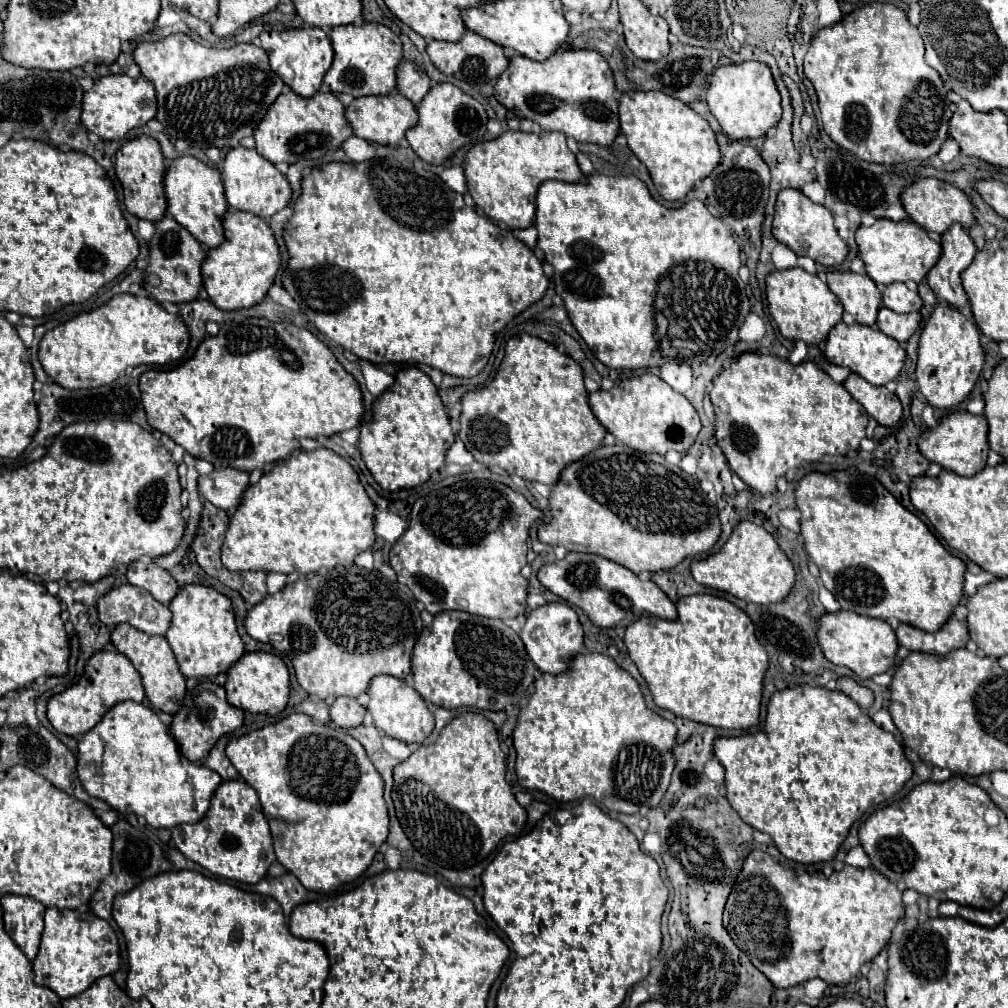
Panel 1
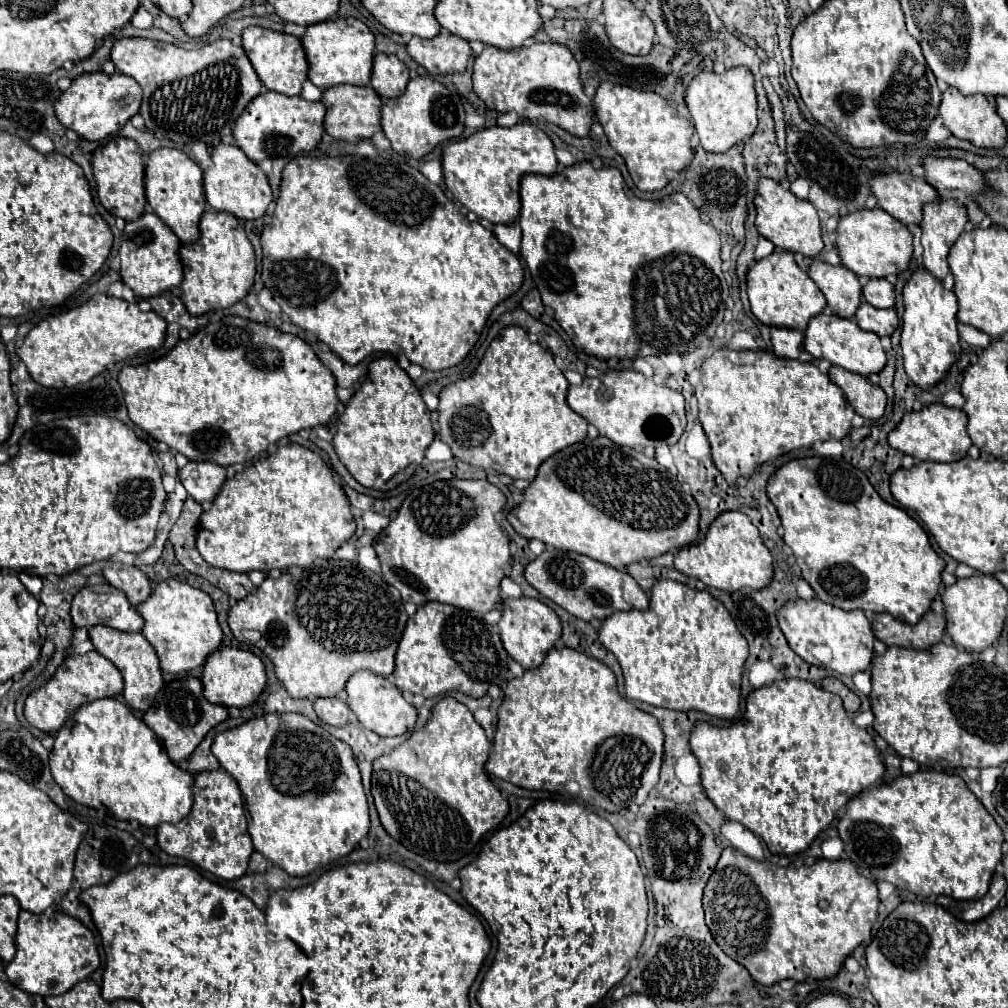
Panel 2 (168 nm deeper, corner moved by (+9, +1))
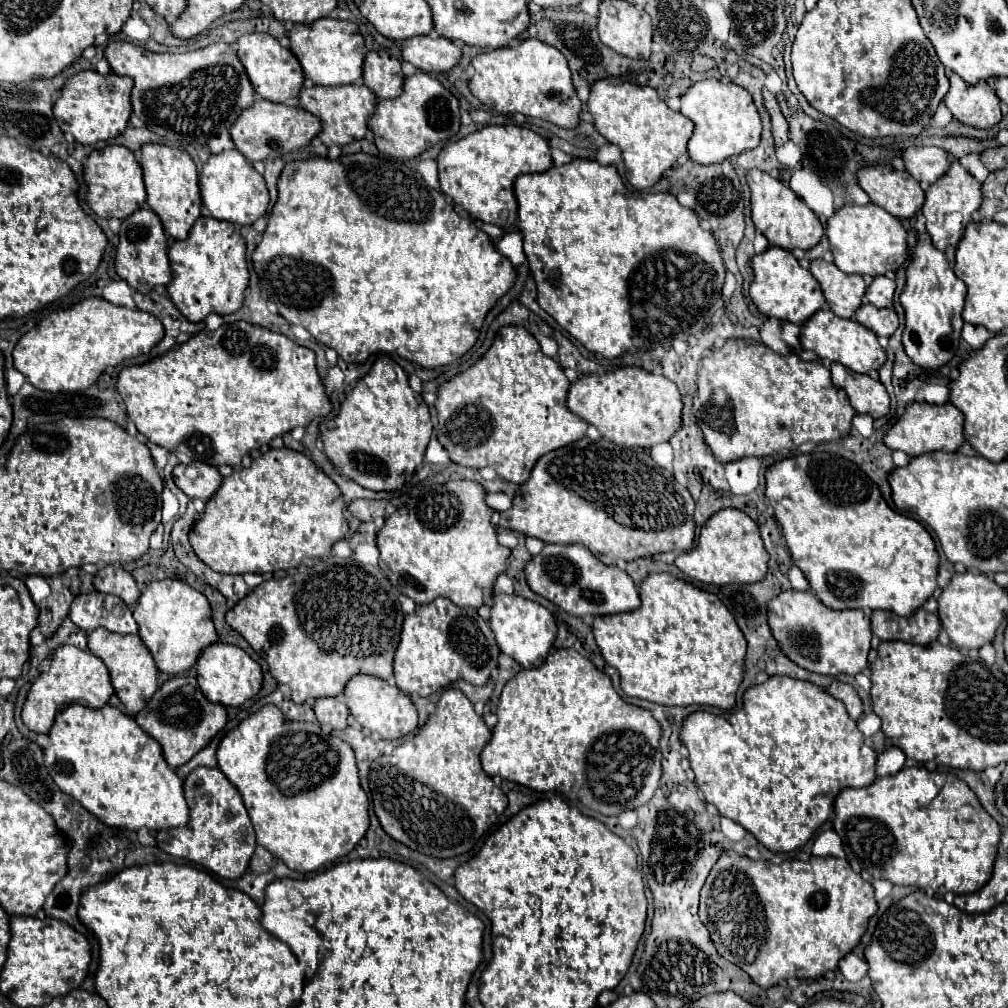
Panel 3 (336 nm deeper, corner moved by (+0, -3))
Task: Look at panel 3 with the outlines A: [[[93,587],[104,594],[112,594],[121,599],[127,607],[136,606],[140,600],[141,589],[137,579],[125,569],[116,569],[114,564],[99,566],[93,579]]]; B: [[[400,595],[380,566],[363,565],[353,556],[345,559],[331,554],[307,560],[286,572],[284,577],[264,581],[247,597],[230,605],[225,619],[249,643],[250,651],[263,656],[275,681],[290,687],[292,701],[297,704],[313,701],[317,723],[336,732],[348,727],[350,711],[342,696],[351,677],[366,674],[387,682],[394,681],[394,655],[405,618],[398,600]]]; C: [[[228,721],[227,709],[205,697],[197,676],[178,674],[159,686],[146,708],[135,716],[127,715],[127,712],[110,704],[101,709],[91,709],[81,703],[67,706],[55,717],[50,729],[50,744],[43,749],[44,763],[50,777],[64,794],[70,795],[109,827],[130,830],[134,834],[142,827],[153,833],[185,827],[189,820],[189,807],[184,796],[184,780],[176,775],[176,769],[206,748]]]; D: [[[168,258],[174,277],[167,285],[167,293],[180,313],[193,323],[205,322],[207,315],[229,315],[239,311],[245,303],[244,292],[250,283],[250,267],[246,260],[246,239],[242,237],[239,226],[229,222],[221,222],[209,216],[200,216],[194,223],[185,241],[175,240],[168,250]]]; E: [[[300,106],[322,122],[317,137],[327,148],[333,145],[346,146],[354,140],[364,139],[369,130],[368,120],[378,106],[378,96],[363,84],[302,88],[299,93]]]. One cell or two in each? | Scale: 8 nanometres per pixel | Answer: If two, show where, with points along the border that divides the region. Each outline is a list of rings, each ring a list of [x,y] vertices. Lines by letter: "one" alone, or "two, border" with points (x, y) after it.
A: one
B: two, border (341, 697), (339, 695), (323, 696), (313, 701)
C: two, border (135, 716), (134, 720), (161, 746), (163, 758), (175, 770)
D: one
E: one

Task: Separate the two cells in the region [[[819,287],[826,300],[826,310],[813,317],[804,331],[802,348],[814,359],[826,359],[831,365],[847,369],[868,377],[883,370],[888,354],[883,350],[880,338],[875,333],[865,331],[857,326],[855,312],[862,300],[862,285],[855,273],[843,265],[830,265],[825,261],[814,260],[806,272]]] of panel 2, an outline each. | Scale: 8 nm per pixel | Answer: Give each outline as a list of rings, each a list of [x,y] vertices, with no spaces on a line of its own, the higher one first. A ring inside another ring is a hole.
[[[814,260],[806,272],[826,300],[826,311],[853,319],[862,300],[862,285],[855,273],[843,265]]]
[[[826,310],[809,321],[804,333],[802,348],[807,353],[815,357],[814,359],[826,359],[831,365],[847,369],[850,373],[857,373],[863,377],[879,373],[888,359],[878,335],[860,329],[854,319],[839,317]]]

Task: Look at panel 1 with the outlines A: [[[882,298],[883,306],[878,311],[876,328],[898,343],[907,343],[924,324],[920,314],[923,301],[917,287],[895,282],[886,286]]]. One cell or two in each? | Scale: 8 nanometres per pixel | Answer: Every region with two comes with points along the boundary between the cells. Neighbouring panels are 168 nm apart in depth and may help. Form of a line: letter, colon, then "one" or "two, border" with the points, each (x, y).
A: two, border (883, 305), (898, 313), (919, 311)

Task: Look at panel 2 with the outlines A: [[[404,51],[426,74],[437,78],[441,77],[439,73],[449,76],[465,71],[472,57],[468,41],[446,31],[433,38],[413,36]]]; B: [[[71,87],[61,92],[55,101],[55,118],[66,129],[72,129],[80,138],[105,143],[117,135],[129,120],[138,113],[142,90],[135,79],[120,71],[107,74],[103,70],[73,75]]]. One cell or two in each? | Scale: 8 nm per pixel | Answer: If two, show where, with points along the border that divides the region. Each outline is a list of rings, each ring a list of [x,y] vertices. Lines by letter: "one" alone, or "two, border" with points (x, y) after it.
A: one
B: one

